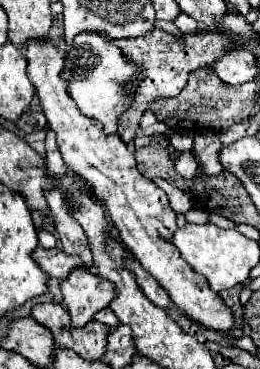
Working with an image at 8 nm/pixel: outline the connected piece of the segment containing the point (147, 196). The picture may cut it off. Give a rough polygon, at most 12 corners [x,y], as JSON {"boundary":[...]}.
{"boundary":[[25,50],[69,172],[89,180],[121,242],[197,324],[233,314],[171,242],[165,192],[117,134],[83,116],[65,52]]}

